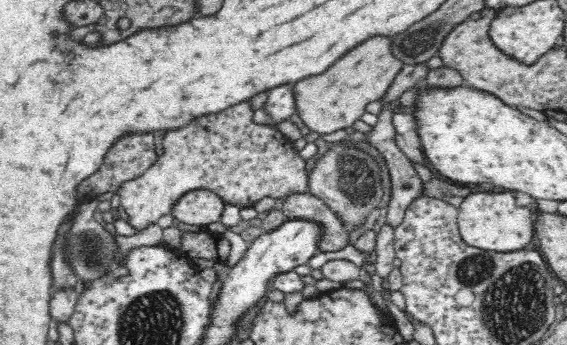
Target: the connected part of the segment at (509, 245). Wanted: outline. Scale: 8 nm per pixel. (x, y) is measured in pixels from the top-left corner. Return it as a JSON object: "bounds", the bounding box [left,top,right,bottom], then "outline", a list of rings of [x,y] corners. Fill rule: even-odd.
{"bounds":[458,192,531,252],"outline":[[[475,192],[463,197],[458,207],[458,227],[463,240],[471,246],[499,252],[519,250],[531,240],[531,212],[517,206],[513,192]]]}

